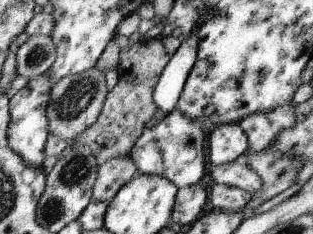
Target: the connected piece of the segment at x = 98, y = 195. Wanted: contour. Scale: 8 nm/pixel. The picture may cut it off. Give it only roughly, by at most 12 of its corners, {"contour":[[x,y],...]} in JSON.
{"contour":[[129,155],[98,165],[91,201],[109,204],[137,175]]}

